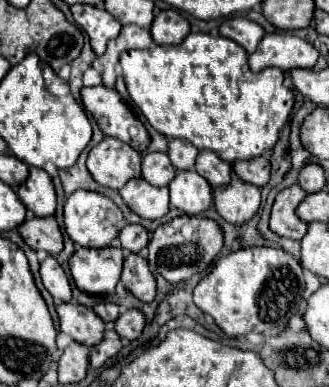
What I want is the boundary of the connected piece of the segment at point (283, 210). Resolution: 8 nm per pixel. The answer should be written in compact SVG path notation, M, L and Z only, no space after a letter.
M297 184L281 190L275 196L271 218L269 218L271 232L291 240L301 240L307 234L307 224L295 216L295 208L303 198L305 198L305 192Z

